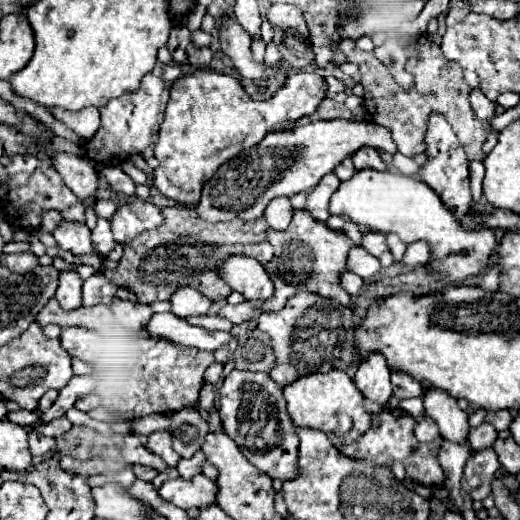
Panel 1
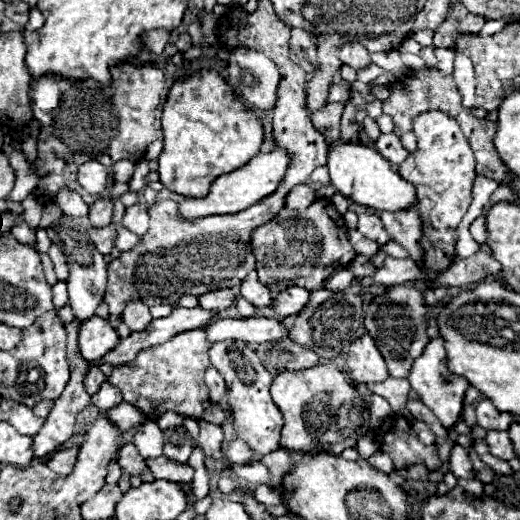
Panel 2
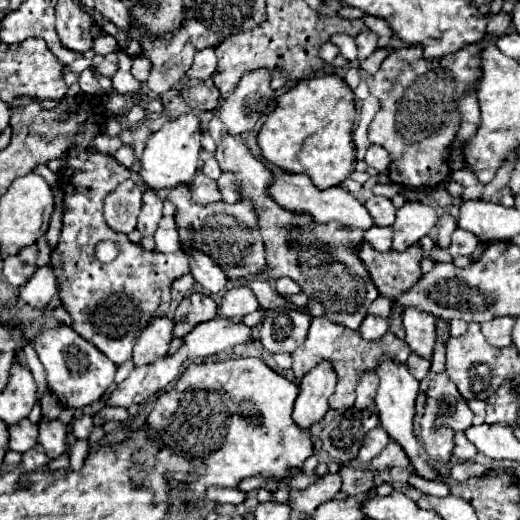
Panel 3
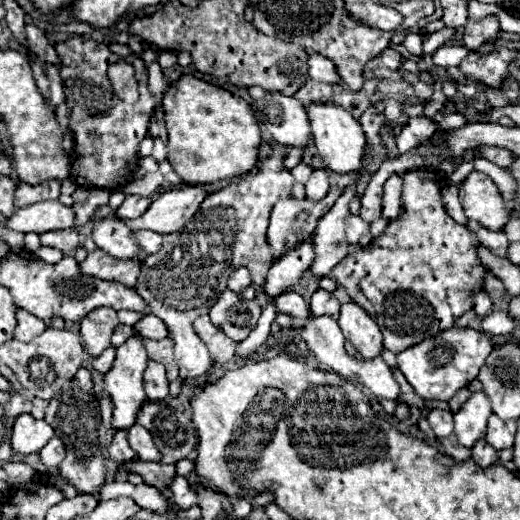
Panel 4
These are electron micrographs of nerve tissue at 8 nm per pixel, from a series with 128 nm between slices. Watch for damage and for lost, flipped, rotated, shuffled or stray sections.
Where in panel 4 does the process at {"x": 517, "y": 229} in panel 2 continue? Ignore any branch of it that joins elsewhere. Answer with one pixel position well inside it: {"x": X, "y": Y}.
{"x": 480, "y": 196}

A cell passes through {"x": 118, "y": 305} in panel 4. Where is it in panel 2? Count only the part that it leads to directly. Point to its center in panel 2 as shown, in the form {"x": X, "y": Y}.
{"x": 4, "y": 282}

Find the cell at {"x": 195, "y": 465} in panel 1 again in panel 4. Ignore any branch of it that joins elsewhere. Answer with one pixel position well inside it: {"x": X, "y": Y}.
{"x": 180, "y": 283}

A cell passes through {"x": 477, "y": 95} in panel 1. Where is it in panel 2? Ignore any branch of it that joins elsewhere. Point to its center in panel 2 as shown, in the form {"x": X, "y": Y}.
{"x": 464, "y": 76}

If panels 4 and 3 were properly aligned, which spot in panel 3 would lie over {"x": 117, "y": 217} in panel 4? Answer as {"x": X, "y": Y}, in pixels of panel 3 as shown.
{"x": 402, "y": 217}

